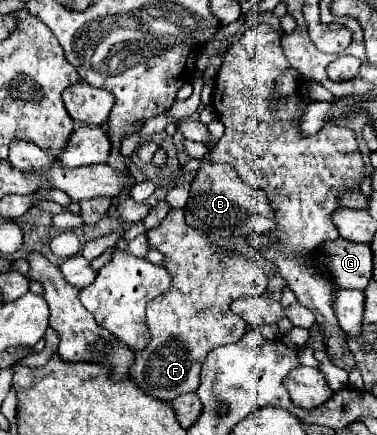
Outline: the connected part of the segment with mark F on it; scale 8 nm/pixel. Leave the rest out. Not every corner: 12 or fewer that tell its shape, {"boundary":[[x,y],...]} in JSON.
{"boundary":[[170,211],[148,231],[172,287],[146,305],[130,375],[164,401],[198,389],[212,349],[264,295],[262,265]]}

